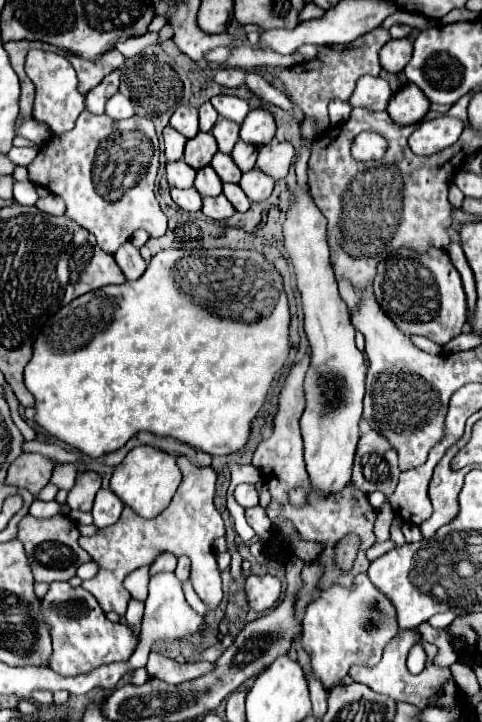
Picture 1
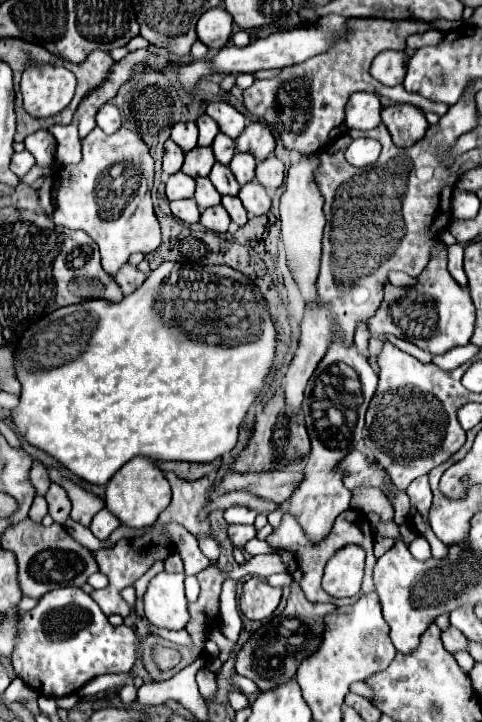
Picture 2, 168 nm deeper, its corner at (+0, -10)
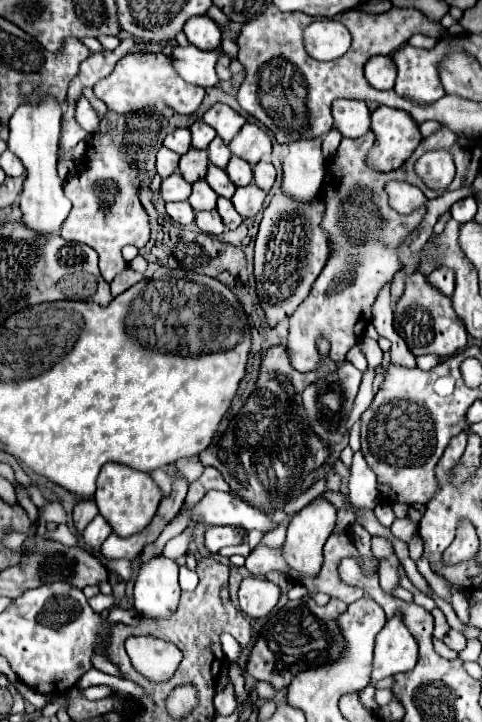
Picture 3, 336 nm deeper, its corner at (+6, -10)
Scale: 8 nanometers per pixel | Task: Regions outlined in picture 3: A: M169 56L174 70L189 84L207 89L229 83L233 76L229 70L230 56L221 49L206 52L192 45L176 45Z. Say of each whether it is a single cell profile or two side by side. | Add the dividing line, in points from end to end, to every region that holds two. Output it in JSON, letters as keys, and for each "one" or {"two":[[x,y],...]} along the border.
{"A":{"two":[[221,51],[214,64],[214,70],[222,82]]}}

